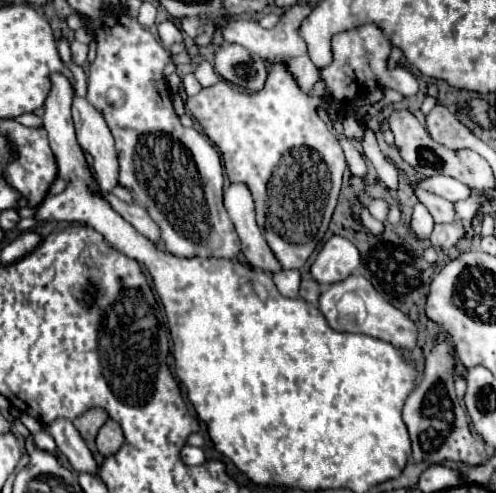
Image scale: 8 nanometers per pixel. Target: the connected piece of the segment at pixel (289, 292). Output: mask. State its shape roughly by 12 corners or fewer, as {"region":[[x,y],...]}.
{"region":[[297,269],[273,273],[283,297],[299,295],[301,277]]}

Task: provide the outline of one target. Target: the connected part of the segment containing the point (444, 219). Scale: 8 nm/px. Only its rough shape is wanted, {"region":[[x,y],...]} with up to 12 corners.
{"region":[[411,183],[415,197],[435,223],[455,219],[453,203]]}

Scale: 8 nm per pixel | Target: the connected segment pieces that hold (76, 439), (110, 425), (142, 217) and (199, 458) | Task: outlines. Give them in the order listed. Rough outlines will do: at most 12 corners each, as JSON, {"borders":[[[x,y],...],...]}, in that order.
{"borders":[[[69,419],[41,423],[75,471],[97,473]],[[107,419],[95,445],[105,457],[123,445],[125,437],[117,421]],[[115,195],[109,205],[153,243],[161,241],[159,225],[137,203],[127,205]],[[185,445],[181,459],[187,465],[201,465],[205,453],[201,447]]]}

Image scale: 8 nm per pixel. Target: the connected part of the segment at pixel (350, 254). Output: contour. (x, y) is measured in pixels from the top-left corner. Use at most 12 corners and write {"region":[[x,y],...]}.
{"region":[[333,235],[315,257],[319,285],[343,281],[359,267],[357,247]]}

